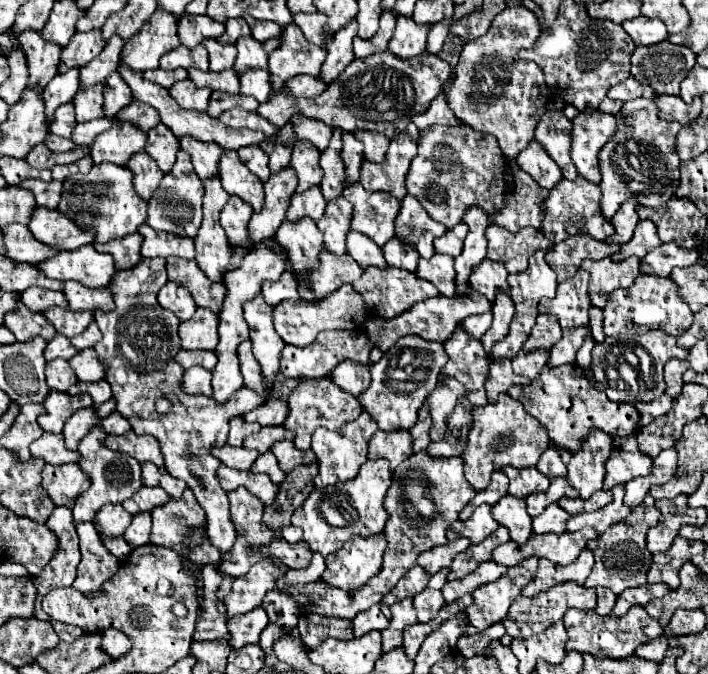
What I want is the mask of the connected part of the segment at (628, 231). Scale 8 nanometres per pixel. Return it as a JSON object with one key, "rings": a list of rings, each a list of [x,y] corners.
{"rings":[[[630,198],[630,200],[626,200],[626,202],[618,208],[618,212],[616,212],[614,218],[612,218],[612,224],[614,224],[614,228],[616,228],[616,234],[610,238],[610,242],[624,244],[624,242],[628,242],[628,240],[632,238],[634,228],[636,228],[636,224],[638,224],[636,206],[638,206],[636,198]]]}

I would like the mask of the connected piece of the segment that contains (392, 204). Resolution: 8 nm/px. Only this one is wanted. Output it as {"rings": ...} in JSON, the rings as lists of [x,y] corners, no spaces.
{"rings":[[[358,182],[344,190],[344,198],[354,204],[352,228],[366,234],[380,248],[394,238],[394,218],[400,210],[400,202],[384,192],[366,192]]]}

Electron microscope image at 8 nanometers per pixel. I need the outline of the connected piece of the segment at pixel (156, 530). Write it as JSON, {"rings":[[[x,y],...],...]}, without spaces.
{"rings":[[[186,488],[184,496],[180,500],[168,500],[164,506],[158,506],[158,508],[152,510],[150,542],[156,544],[156,546],[164,546],[164,548],[170,548],[170,550],[178,552],[178,550],[182,550],[182,534],[186,534],[186,530],[192,530],[194,526],[206,526],[206,514],[198,506],[198,500],[194,498],[194,492]]]}

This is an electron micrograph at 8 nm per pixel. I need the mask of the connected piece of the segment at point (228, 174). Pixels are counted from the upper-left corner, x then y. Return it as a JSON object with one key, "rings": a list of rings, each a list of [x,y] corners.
{"rings":[[[226,150],[222,154],[220,180],[222,180],[222,186],[226,188],[226,192],[248,202],[254,208],[254,212],[258,212],[262,208],[262,202],[264,202],[262,180],[240,162],[238,152]]]}

